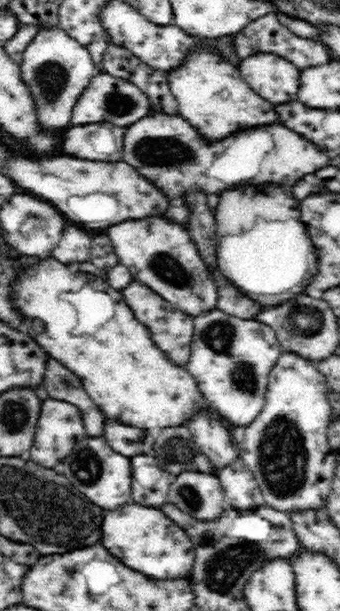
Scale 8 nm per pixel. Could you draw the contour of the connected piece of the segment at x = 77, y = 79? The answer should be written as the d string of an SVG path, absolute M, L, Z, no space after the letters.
M54 25L53 28L38 26L37 34L24 50L19 66L22 80L29 87L36 102L38 121L45 129L70 127L75 103L99 72L86 45L70 37L60 25Z

